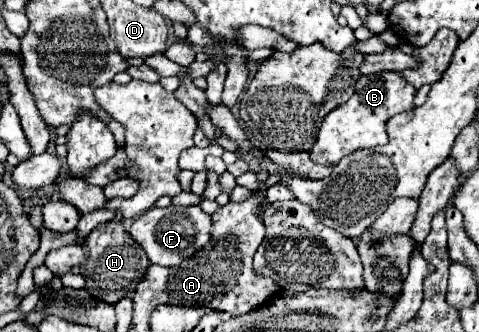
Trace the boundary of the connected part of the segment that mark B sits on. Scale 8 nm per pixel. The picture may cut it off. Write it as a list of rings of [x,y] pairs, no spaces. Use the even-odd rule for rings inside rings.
[[[376,72],[368,76],[360,76],[354,86],[354,96],[344,102],[342,106],[334,108],[322,122],[318,140],[310,150],[310,158],[316,164],[334,166],[340,162],[342,156],[348,156],[360,148],[374,148],[388,142],[386,136],[386,122],[400,112],[412,110],[416,88],[408,84],[398,72]]]

